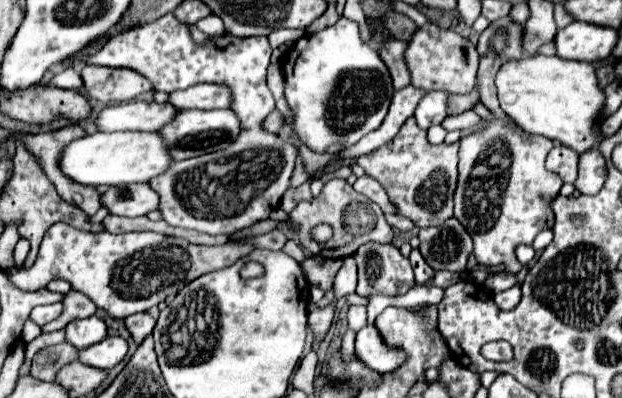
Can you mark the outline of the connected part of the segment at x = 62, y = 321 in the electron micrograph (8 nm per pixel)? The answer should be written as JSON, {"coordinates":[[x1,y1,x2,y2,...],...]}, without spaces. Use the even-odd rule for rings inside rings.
{"coordinates":[[67,292,65,300,65,310,63,314,55,320,49,322,49,324,43,324,41,326,41,332,54,332,65,328,65,324,69,324,69,320,75,320,75,318,87,318,87,316,93,316,97,312,97,306,81,292]]}

